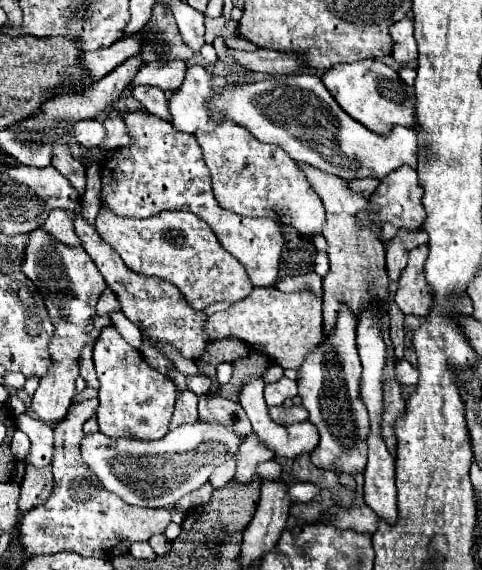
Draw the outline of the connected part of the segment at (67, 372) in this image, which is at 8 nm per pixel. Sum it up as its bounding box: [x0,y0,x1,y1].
[20,226,106,422]

